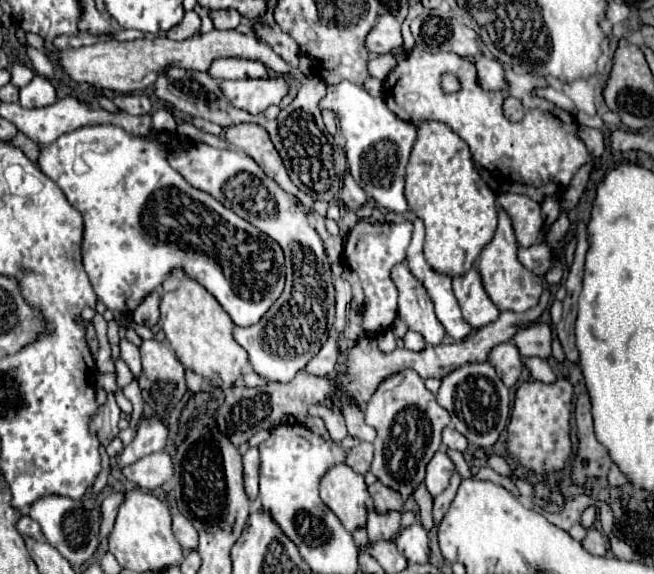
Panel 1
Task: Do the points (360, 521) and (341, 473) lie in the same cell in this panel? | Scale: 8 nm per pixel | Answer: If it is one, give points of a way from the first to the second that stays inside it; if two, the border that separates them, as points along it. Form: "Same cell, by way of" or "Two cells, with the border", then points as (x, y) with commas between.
Same cell, by way of (348, 497)

